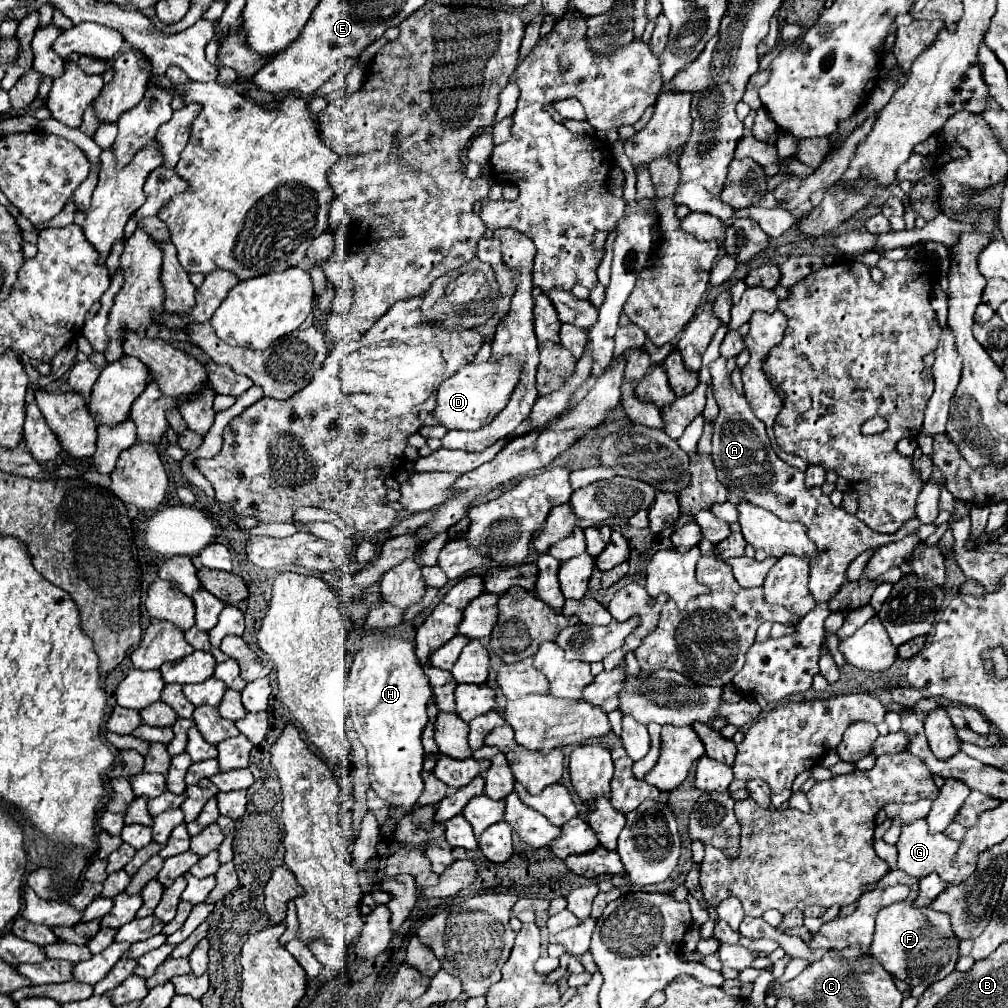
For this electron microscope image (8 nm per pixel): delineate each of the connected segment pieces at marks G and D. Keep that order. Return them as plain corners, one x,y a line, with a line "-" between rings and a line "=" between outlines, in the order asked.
915,820
915,822
907,824
907,826
903,826
901,838
897,842
897,850
899,850
897,868
903,870
909,876
915,876
915,878
937,874
949,886
955,886
955,884
963,884
975,872
973,864
963,864
963,866
957,864
959,842
949,840
945,834
931,834
931,832
927,832
925,820
=
505,358
501,360
497,366
493,366
493,362
485,362
485,364
467,364
461,372
457,372
455,376
447,378
445,384
441,384
441,388
437,390
437,408
431,412
433,418
439,420
441,426
445,426
447,430
477,430
477,428
483,428
485,424
489,424
489,418
495,416
499,410
505,408
515,384
519,380
519,366
515,360
511,358

